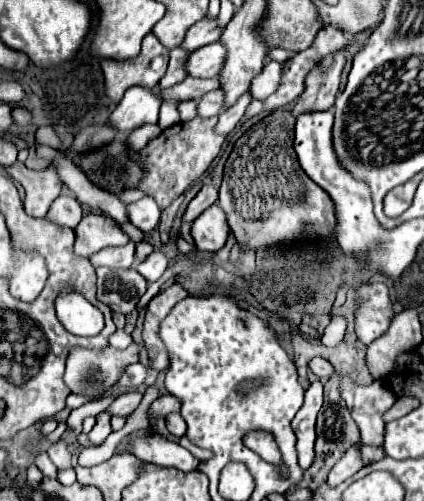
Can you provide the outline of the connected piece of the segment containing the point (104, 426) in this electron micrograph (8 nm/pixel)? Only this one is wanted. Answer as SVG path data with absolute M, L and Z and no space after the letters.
M99 413L97 415L97 423L95 423L95 427L91 429L91 433L89 433L89 439L95 443L95 445L101 445L105 439L107 439L107 435L111 433L111 425L109 425L109 415L107 413Z

